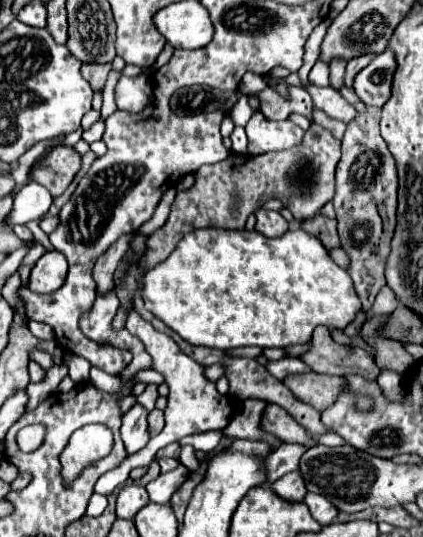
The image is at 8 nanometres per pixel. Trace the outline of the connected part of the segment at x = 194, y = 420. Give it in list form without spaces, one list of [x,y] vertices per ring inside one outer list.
[[[134,310],[128,314],[126,330],[128,330],[132,336],[136,336],[136,338],[142,340],[146,352],[152,356],[152,368],[154,368],[156,372],[160,372],[160,374],[164,376],[164,380],[168,382],[168,386],[170,386],[168,406],[166,406],[166,410],[164,410],[164,414],[166,414],[166,426],[164,426],[164,430],[162,430],[158,436],[152,436],[150,442],[148,442],[140,452],[136,452],[136,454],[132,454],[132,456],[126,456],[120,466],[116,466],[116,468],[110,470],[108,474],[100,476],[100,480],[96,482],[94,492],[104,494],[104,496],[108,496],[116,486],[124,484],[126,478],[128,478],[128,474],[130,474],[130,470],[134,470],[134,468],[138,468],[138,466],[146,468],[146,466],[152,462],[154,454],[156,454],[160,448],[168,446],[170,442],[178,442],[180,438],[190,436],[190,434],[196,434],[196,432],[206,432],[206,430],[224,428],[224,426],[230,422],[232,414],[234,414],[234,408],[232,408],[232,404],[230,404],[230,398],[228,398],[228,396],[222,396],[222,394],[216,390],[216,384],[204,376],[204,366],[202,366],[202,364],[196,364],[196,360],[192,360],[188,354],[180,352],[178,344],[176,344],[168,334],[158,332],[150,322],[142,320]]]

